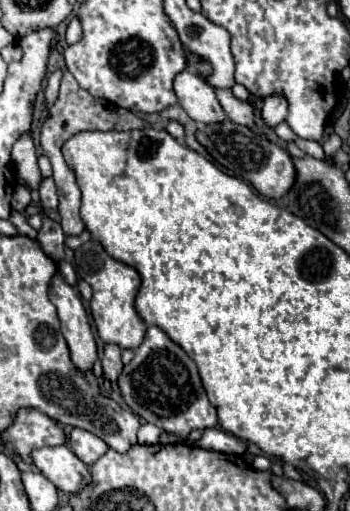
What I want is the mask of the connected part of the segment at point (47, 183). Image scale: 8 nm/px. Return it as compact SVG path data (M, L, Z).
M44 179L40 185L40 205L44 211L48 209L58 211L58 195L56 195L56 185L52 179Z

